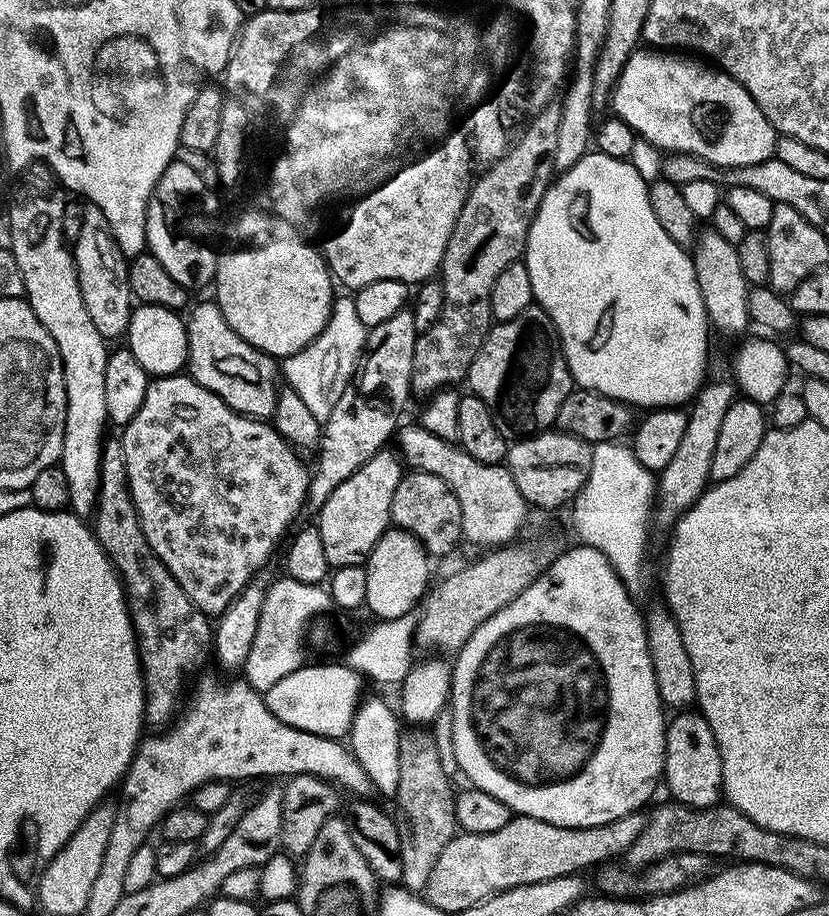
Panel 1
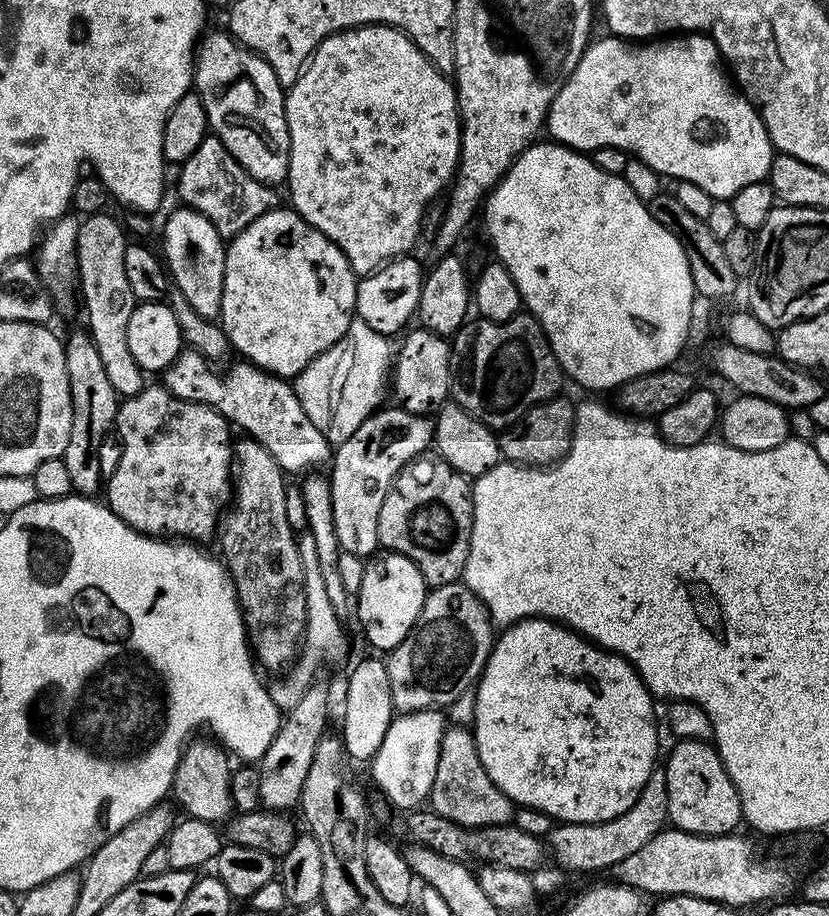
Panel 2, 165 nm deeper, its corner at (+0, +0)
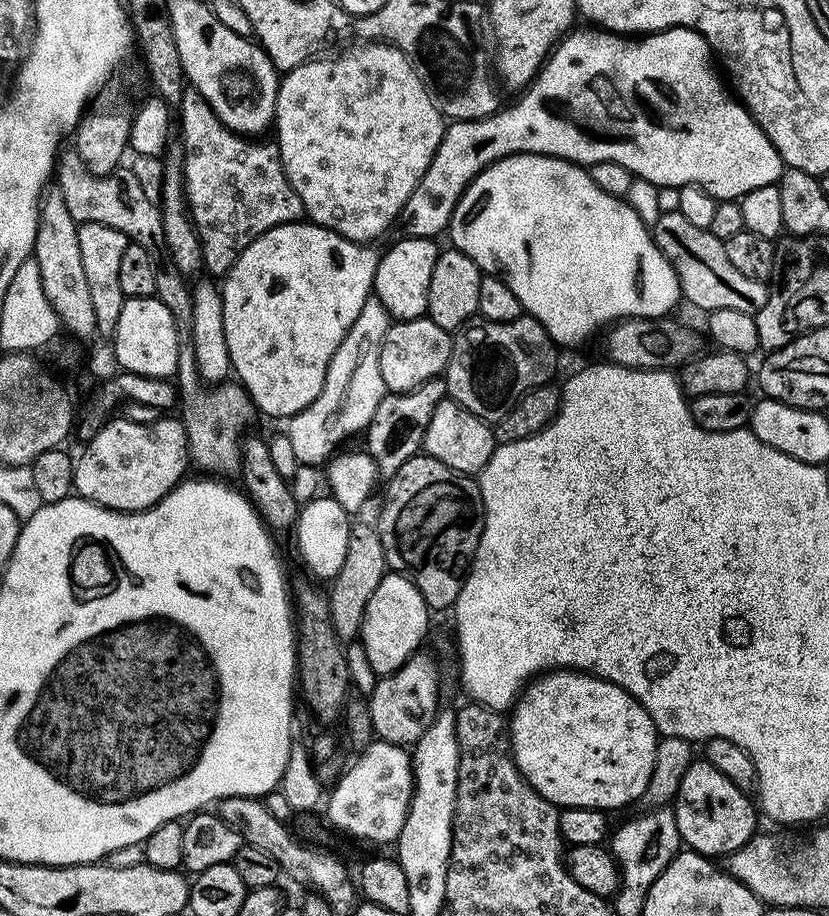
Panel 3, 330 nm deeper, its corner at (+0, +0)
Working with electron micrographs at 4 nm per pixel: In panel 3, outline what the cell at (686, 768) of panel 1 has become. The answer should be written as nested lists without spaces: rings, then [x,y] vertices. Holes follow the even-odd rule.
[[[697,759],[686,770],[686,778],[682,778],[682,786],[678,786],[678,794],[674,801],[681,841],[701,856],[728,857],[731,852],[738,850],[746,841],[757,835],[758,808],[748,799],[749,793],[734,786],[734,782],[726,778],[726,774],[714,770],[714,766],[710,766],[707,760]]]

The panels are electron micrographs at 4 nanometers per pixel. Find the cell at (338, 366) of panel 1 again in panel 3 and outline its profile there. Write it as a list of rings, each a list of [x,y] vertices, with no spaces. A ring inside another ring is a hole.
[[[368,299],[326,370],[322,394],[306,410],[287,421],[286,431],[300,465],[323,465],[347,436],[363,433],[374,418],[378,402],[386,395],[382,370],[378,370],[378,354],[382,354],[382,338],[386,338],[389,323],[386,306],[378,299]]]

